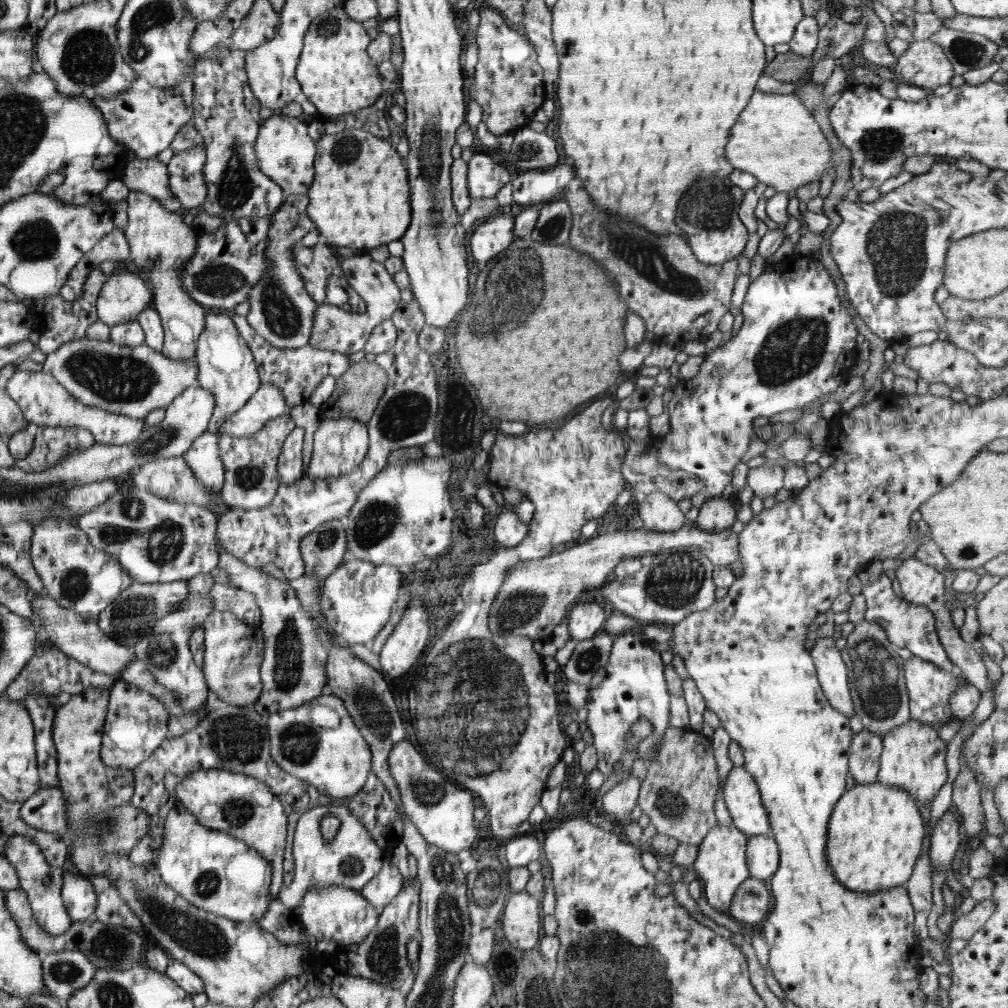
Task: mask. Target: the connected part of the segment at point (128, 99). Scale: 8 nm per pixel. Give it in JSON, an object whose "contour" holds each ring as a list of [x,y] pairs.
{"contour":[[[192,72],[179,84],[166,88],[152,86],[136,73],[133,86],[121,94],[114,98],[97,96],[91,101],[103,112],[112,140],[124,147],[130,160],[147,159],[168,148],[180,127],[193,120],[193,88]]]}

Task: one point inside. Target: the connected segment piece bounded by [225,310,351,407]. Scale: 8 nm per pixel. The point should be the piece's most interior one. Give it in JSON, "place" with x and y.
{"place":[298,371]}

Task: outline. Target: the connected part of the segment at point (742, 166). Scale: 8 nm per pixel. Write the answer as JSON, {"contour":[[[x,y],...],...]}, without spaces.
{"contour":[[[754,91],[748,100],[748,108],[740,112],[740,118],[730,130],[730,138],[726,144],[726,158],[734,169],[748,172],[754,175],[758,182],[772,186],[777,192],[785,193],[796,191],[797,188],[814,180],[820,181],[824,170],[828,171],[833,166],[830,143],[812,112],[796,93],[781,95]]]}

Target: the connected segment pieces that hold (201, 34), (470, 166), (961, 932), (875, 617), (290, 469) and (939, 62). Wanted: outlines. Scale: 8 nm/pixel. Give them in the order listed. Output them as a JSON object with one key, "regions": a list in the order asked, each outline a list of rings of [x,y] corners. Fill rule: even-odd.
{"regions":[[[[227,17],[200,22],[195,36],[189,43],[189,51],[193,54],[193,58],[200,58],[223,40],[231,38],[235,28],[234,22],[228,20]]],[[[486,151],[475,153],[467,162],[467,183],[472,199],[495,197],[505,184],[510,183],[510,174],[494,163]]],[[[993,898],[977,902],[970,913],[961,915],[954,921],[950,932],[947,934],[948,939],[962,938],[970,940],[978,932],[984,923],[992,916],[995,909]]],[[[886,572],[880,573],[880,576],[875,581],[870,581],[866,586],[863,587],[861,593],[865,596],[866,601],[866,610],[864,613],[864,618],[866,621],[871,623],[878,623],[887,634],[888,640],[897,647],[906,647],[910,652],[912,652],[913,656],[920,657],[921,659],[924,659],[925,661],[931,662],[932,664],[935,664],[936,666],[939,666],[940,668],[943,668],[944,670],[951,672],[955,676],[962,677],[962,679],[966,679],[963,676],[963,672],[961,671],[961,668],[958,668],[953,662],[950,662],[950,659],[948,658],[948,655],[946,654],[945,649],[943,648],[943,644],[940,642],[939,636],[937,635],[937,630],[935,627],[935,616],[933,615],[933,612],[927,607],[926,605],[915,605],[914,603],[908,603],[906,599],[899,598],[896,595],[896,592],[891,587],[891,580],[886,575]]],[[[296,428],[292,436],[288,436],[288,444],[284,444],[284,456],[280,456],[280,480],[292,484],[304,477],[304,463],[302,462],[302,443],[304,429]]],[[[930,39],[915,40],[892,68],[901,83],[932,92],[952,80],[955,72],[941,46]]]]}

